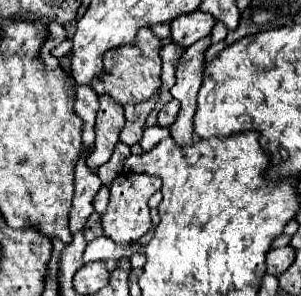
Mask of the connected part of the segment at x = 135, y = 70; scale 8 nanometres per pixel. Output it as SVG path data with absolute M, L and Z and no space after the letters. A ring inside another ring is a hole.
M142 28L136 34L136 42L130 46L120 46L114 50L108 50L104 56L104 74L94 78L94 82L90 84L94 92L98 94L110 94L118 104L126 104L126 102L144 102L148 100L154 90L160 86L160 52L162 42L160 38L150 30L150 28Z

